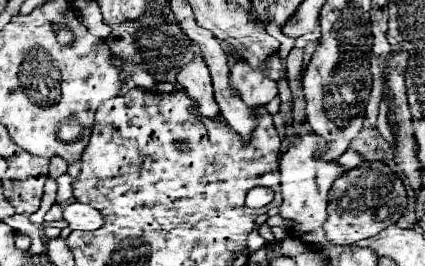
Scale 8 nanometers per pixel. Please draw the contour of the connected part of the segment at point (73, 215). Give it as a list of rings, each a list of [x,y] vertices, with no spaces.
[[[72,201],[64,205],[64,219],[70,223],[70,229],[80,231],[96,231],[104,225],[104,217],[100,211],[96,211],[90,205],[82,205],[78,201]]]

